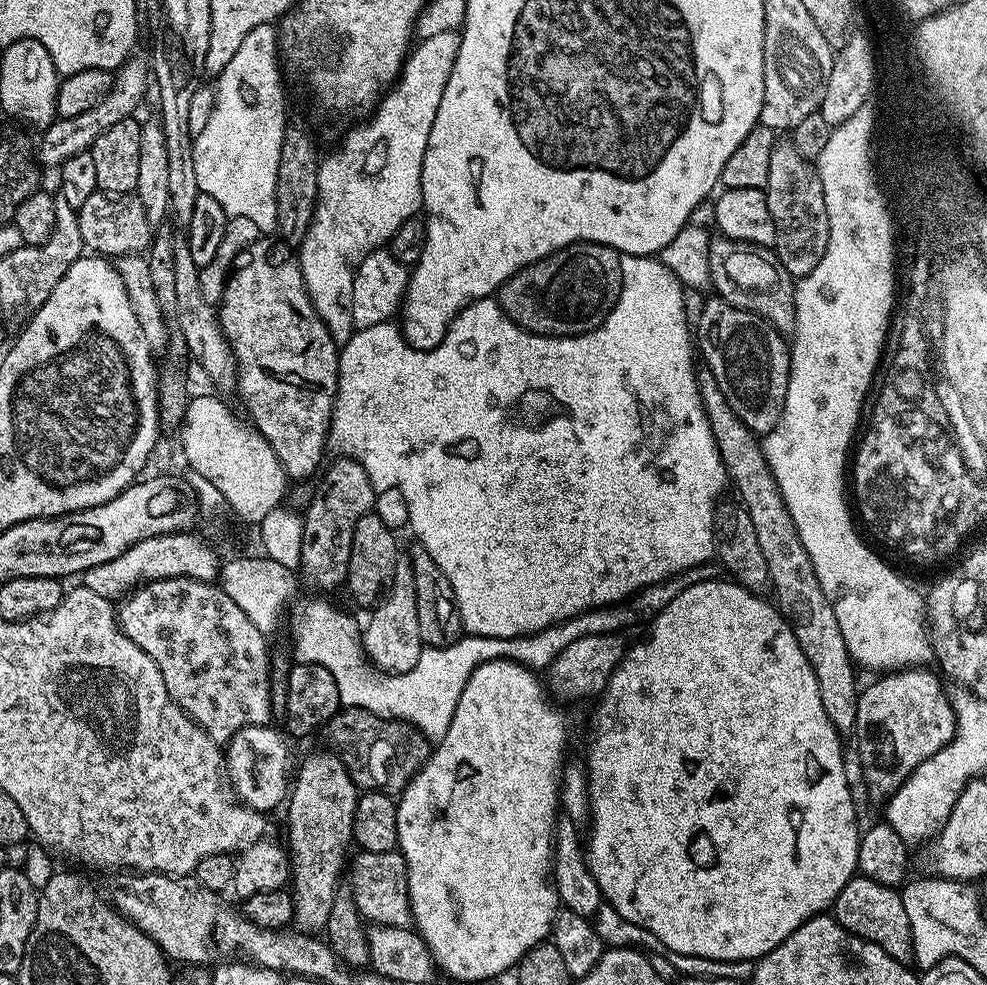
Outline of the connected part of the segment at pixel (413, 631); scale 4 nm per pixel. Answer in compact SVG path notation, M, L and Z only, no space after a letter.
M397 559L392 586L388 589L386 598L375 605L371 612L372 617L362 624L365 657L385 674L410 670L418 662L418 654L422 647L418 634L418 612L414 602L411 559Z

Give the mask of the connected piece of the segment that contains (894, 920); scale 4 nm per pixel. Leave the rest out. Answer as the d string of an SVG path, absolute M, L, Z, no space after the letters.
M855 875L838 894L834 905L834 918L847 932L855 932L864 940L874 942L890 954L890 958L905 962L912 960L912 939L910 938L910 918L906 918L906 906L902 906L902 898L896 888L887 888L874 882L868 876Z

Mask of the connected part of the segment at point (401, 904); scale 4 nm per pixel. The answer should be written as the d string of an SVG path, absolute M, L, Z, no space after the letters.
M399 851L355 853L352 869L347 869L347 887L352 893L354 902L358 906L361 916L369 925L394 926L407 928L412 924L412 907L408 897L408 867Z

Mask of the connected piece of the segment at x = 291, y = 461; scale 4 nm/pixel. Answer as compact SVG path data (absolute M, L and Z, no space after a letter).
M261 238L240 255L240 265L229 275L224 287L218 315L220 329L230 342L236 359L235 391L240 392L252 415L251 423L273 448L287 479L294 482L312 475L316 467L318 470L320 458L326 453L332 407L336 401L340 353L330 330L326 330L322 318L318 318L314 310L312 297L304 285L299 259L291 247L280 244L275 244L272 238Z

